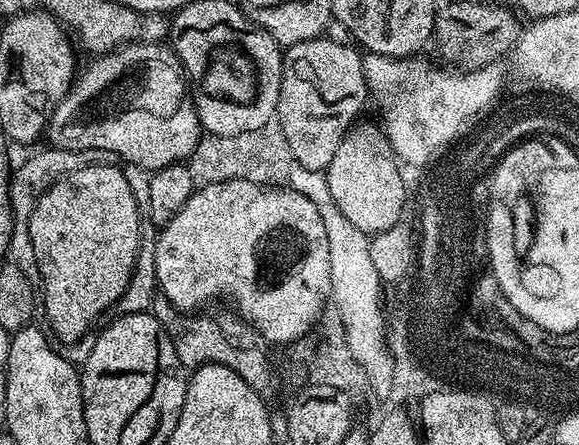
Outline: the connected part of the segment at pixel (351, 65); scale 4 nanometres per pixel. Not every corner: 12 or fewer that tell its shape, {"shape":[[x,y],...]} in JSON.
{"shape":[[352,44],[281,58],[275,121],[292,160],[328,169],[371,97]]}

